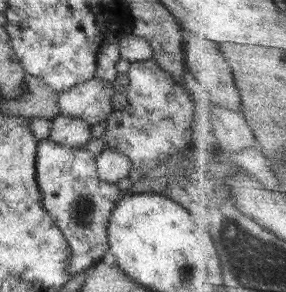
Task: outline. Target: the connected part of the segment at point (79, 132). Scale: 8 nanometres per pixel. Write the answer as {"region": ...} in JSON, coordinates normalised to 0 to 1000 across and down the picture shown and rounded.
{"region":[[[206,390],[182,408],[171,469],[196,490],[255,507],[294,507],[322,476],[318,428],[290,408]]]}

